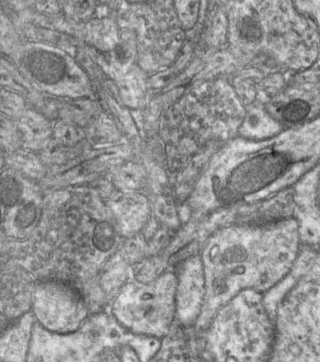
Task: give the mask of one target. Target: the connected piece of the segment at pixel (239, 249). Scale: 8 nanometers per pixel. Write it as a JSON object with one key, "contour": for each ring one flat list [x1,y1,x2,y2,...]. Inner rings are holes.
{"contour":[[294,217,280,219,266,224,238,224,222,227,209,237,200,256,205,276,205,295,200,314,193,323,195,333,202,333,210,326,219,309,225,306,241,290,253,288,266,292,290,271,301,246,298,221]]}

